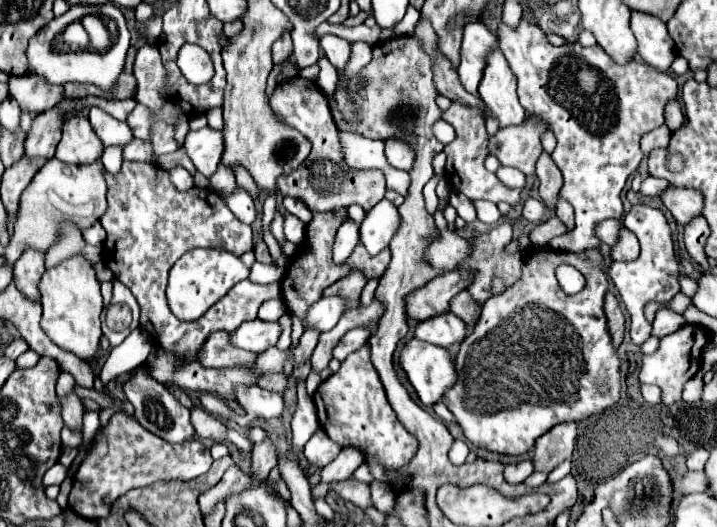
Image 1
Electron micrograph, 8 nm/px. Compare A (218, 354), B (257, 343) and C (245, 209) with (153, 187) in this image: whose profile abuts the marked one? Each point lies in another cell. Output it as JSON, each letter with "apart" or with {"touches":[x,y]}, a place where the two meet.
{"A":{"touches":[208,337]},"B":{"touches":[242,323]},"C":{"touches":[233,212]}}

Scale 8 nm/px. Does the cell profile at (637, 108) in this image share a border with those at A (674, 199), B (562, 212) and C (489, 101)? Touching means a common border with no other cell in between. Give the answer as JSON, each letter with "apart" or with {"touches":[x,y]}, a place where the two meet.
{"A":"apart","B":{"touches":[573,211]},"C":{"touches":[515,79]}}

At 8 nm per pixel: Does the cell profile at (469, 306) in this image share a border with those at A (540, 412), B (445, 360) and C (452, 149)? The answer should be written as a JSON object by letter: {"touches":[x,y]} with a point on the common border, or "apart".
{"A":{"touches":[480,314]},"B":"apart","C":"apart"}

